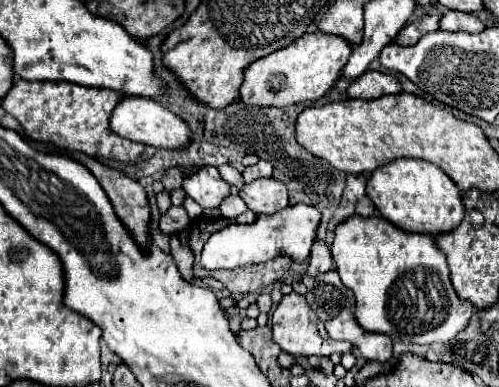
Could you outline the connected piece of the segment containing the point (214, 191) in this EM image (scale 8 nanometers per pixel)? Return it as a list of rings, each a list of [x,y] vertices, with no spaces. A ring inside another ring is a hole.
[[[216,167],[198,169],[198,173],[188,175],[184,179],[182,187],[204,209],[218,207],[222,203],[222,199],[230,195],[230,187],[228,187],[228,183],[222,181]]]

